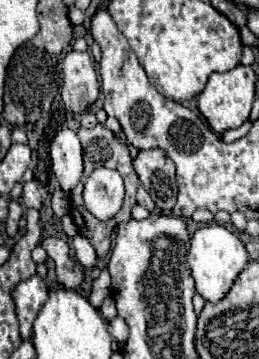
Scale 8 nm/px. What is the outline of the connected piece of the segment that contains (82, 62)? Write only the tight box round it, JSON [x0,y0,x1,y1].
[61,51,99,113]

